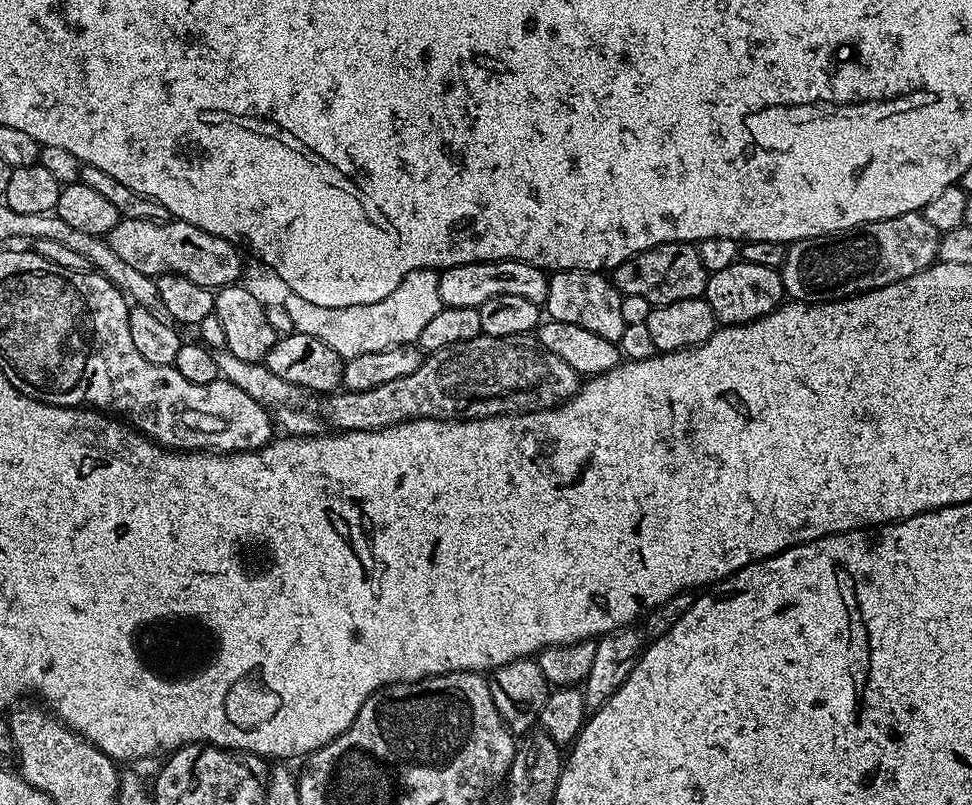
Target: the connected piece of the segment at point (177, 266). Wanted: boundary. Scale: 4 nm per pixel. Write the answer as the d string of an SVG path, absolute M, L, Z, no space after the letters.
M121 218L106 239L118 258L153 278L173 272L182 278L190 278L190 282L198 282L198 286L219 290L237 283L244 268L244 260L240 257L242 252L237 245L175 218L169 219L166 224L146 222L142 218Z

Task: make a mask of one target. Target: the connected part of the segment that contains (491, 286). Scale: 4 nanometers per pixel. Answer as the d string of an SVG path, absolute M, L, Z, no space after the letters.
M486 260L483 264L459 264L440 272L438 294L445 308L480 308L482 302L498 298L498 294L514 294L529 302L543 305L548 293L548 276L545 269L536 268L517 260Z

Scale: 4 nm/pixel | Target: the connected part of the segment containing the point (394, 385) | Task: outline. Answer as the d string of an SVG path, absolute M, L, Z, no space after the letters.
M482 334L478 338L470 338L470 342L458 342L425 355L422 366L418 366L414 374L406 374L406 378L374 386L374 390L337 390L325 395L322 420L325 425L333 424L333 429L357 432L389 428L407 420L481 420L487 416L513 416L515 412L541 412L547 408L557 408L578 391L581 383L580 373L562 362L558 354L550 354L550 350L542 347L540 341L531 335L494 338Z

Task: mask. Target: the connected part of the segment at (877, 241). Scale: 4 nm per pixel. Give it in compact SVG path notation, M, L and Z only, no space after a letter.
M923 211L898 214L898 218L859 224L856 228L835 236L815 236L805 240L793 240L787 245L788 253L784 259L784 267L779 269L779 274L784 283L785 293L793 301L801 304L826 304L830 300L843 300L875 288L890 286L937 263L941 235L937 228L930 226L930 222L926 222Z

